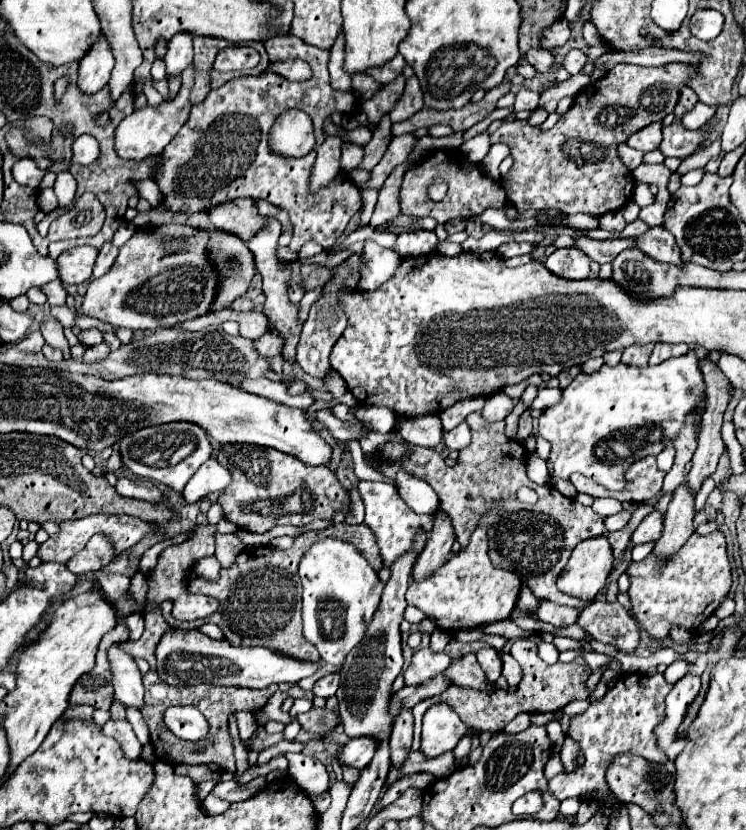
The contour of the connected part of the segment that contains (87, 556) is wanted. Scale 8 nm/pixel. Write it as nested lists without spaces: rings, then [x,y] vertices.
[[[92,537],[88,545],[82,549],[82,553],[74,555],[66,567],[74,575],[98,571],[100,567],[106,567],[110,563],[110,545],[106,545],[104,537]]]

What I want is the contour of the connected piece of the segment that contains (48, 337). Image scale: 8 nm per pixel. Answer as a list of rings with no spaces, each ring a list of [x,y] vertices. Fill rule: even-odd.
[[[46,315],[40,323],[40,332],[47,344],[54,348],[62,348],[65,360],[72,359],[70,345],[63,333],[63,326],[51,315]]]

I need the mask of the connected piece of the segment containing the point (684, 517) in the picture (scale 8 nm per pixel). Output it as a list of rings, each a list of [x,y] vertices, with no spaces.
[[[684,483],[672,495],[664,519],[662,537],[654,545],[654,555],[658,559],[668,561],[684,545],[684,541],[694,533],[692,519],[694,519],[694,497],[686,493],[686,483]]]

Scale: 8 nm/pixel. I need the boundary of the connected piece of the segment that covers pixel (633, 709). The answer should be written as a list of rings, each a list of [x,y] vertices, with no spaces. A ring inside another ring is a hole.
[[[638,673],[624,675],[618,679],[616,687],[608,691],[604,699],[600,699],[598,703],[592,703],[586,713],[572,717],[568,735],[584,751],[586,763],[584,767],[576,769],[570,775],[560,773],[554,779],[550,779],[548,791],[560,801],[570,797],[588,799],[593,794],[592,791],[598,791],[598,795],[602,797],[606,795],[612,797],[612,793],[608,791],[606,779],[604,779],[604,769],[612,761],[614,755],[634,753],[650,761],[666,761],[666,753],[660,749],[654,729],[664,719],[664,699],[670,693],[670,689],[672,685],[664,679],[662,673],[656,673],[652,677],[638,675]]]

